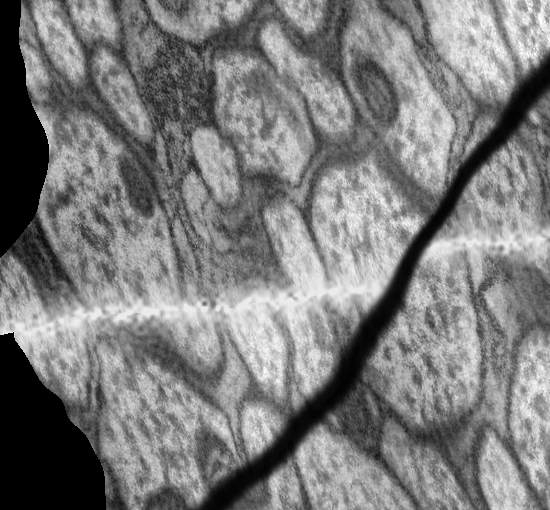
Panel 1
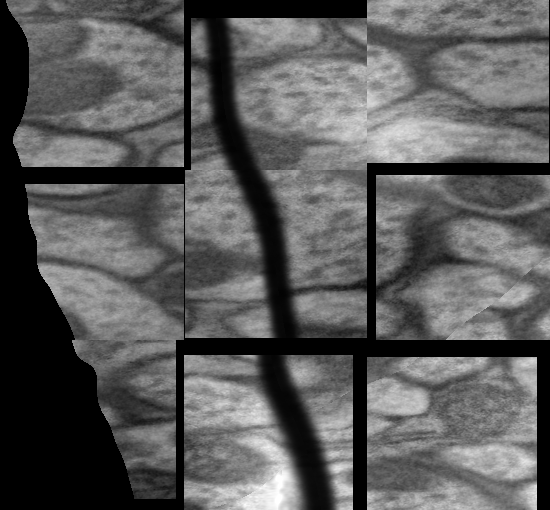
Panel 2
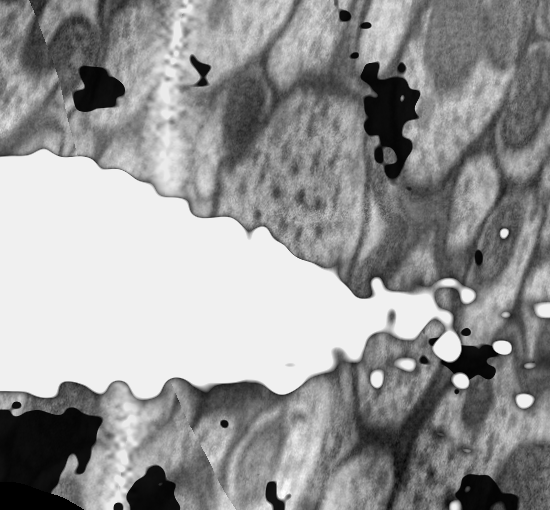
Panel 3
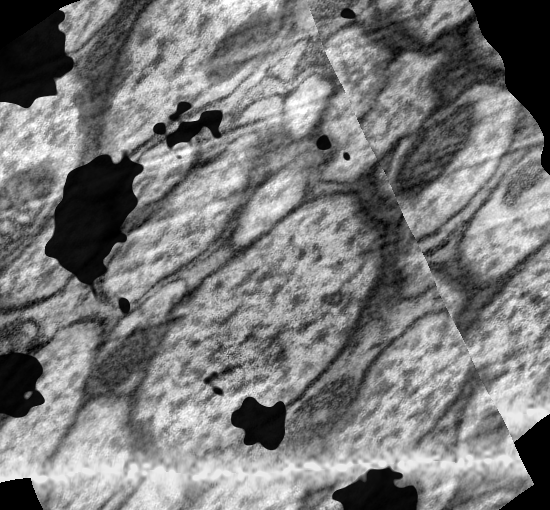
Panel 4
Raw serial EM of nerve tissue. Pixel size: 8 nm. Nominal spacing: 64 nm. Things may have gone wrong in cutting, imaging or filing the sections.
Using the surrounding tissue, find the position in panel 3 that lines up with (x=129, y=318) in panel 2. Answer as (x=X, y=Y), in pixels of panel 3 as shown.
(x=229, y=37)

